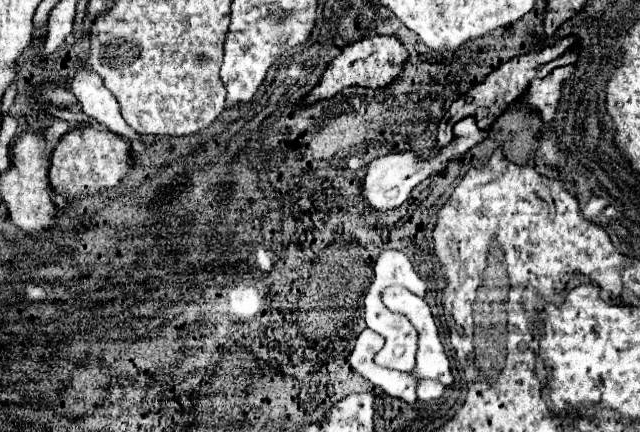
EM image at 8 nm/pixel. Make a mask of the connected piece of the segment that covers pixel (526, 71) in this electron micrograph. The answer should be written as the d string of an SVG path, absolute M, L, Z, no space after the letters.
M572 36L558 40L554 46L548 46L540 52L528 52L524 56L516 56L512 60L508 60L506 64L498 66L482 84L476 84L468 94L464 94L462 98L458 98L450 110L446 112L446 116L442 118L440 126L438 126L438 142L436 148L442 148L442 144L448 144L452 140L452 126L454 122L462 120L464 116L478 116L478 126L480 128L488 128L494 118L504 112L524 90L526 90L526 82L530 82L532 78L542 78L548 72L552 72L558 66L566 66L566 64L574 64L578 54L576 54L576 40Z

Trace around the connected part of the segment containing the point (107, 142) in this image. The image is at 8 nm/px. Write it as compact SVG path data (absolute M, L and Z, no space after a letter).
M78 126L68 130L52 156L52 168L50 168L50 182L54 190L68 198L82 198L82 196L94 196L104 188L116 188L122 178L126 176L130 164L130 154L132 154L132 142L112 134L104 126Z

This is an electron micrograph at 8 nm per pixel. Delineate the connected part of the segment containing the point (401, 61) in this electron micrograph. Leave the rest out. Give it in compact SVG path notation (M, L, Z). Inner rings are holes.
M370 36L370 38L364 38L364 40L354 42L350 46L344 46L342 54L330 62L330 66L324 72L324 78L312 90L312 94L306 96L302 106L312 104L314 100L332 98L338 92L342 92L342 88L348 88L348 86L386 88L388 84L396 82L396 78L400 78L404 64L408 62L408 56L410 56L408 50L404 48L404 44L396 36Z

